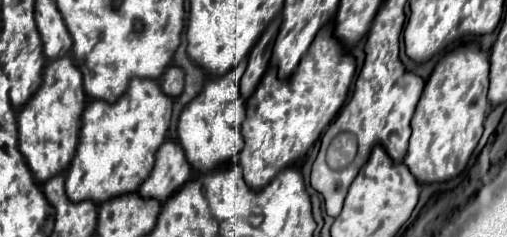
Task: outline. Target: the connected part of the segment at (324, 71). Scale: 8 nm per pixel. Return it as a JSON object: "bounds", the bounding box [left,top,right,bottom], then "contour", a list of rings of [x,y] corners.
{"bounds":[241,25,355,191],"contour":[[[331,25],[319,31],[315,43],[309,47],[303,63],[299,63],[291,79],[279,79],[275,67],[269,67],[257,91],[247,99],[247,119],[243,121],[241,131],[245,139],[241,167],[245,183],[253,191],[263,189],[279,171],[291,167],[309,151],[309,147],[313,147],[343,107],[353,75],[355,59],[345,55],[343,45],[333,37]]]}

